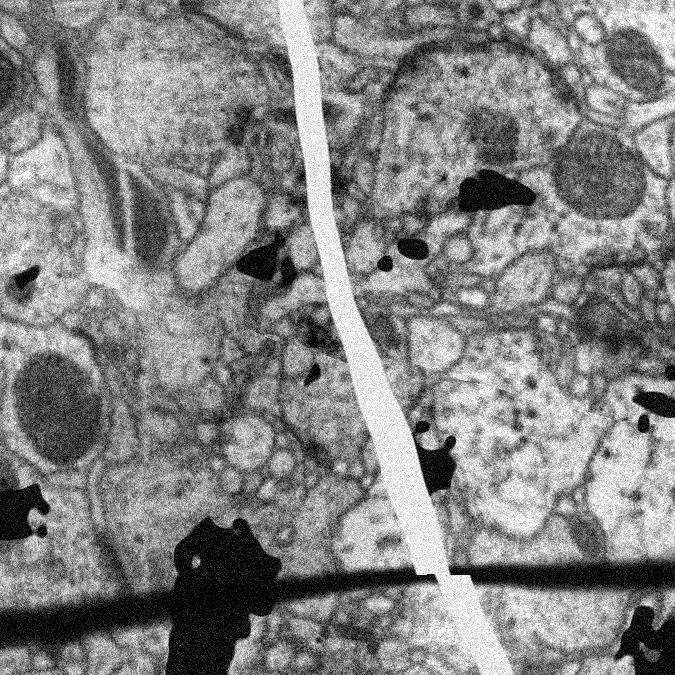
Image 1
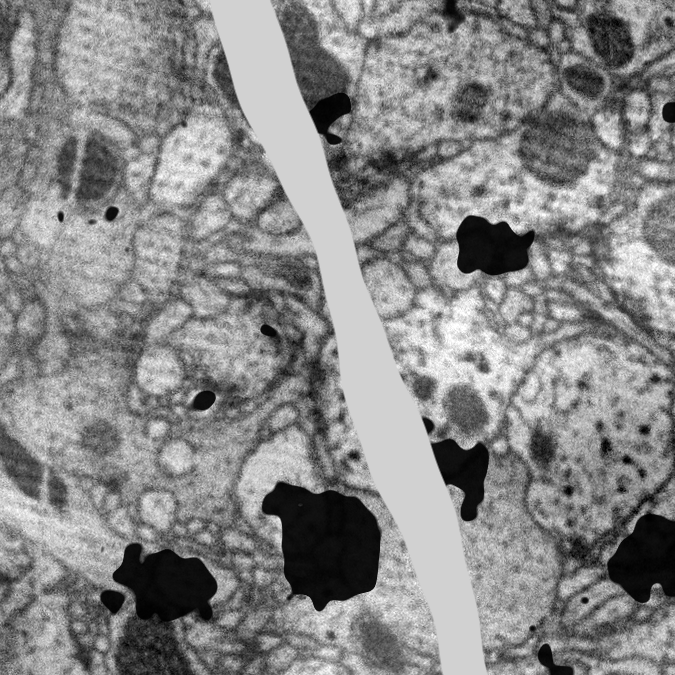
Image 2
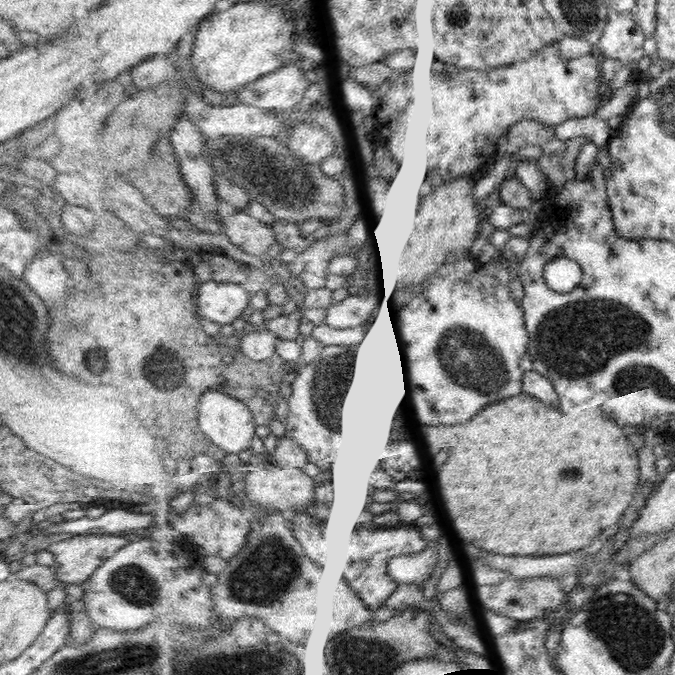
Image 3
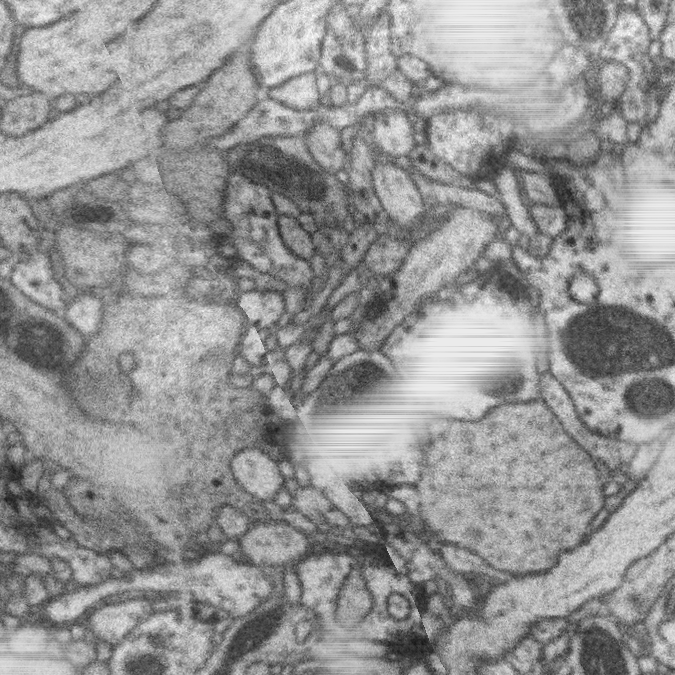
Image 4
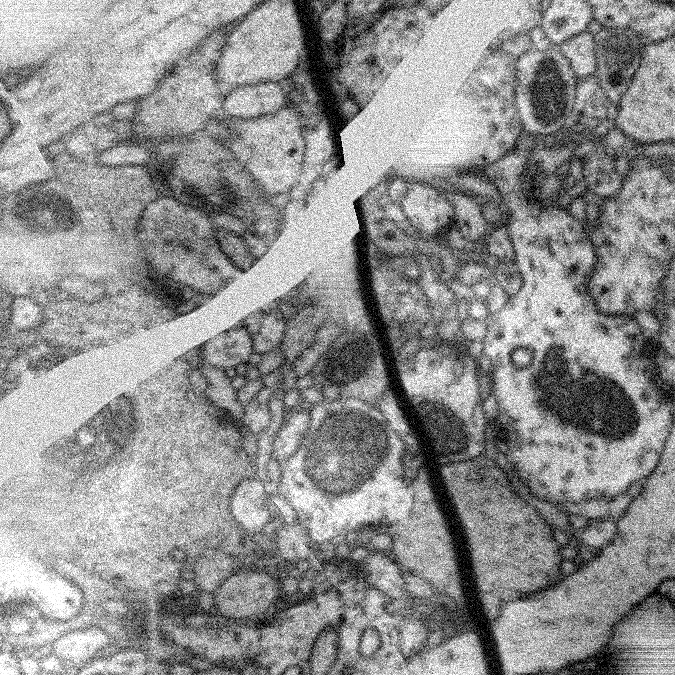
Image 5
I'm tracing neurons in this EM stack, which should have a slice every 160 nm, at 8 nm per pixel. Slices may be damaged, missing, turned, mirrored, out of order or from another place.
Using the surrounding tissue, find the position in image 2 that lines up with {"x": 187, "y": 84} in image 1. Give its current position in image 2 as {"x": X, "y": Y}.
{"x": 153, "y": 38}

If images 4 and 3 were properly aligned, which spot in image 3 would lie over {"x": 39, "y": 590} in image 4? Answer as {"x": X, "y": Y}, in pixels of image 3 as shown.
{"x": 11, "y": 527}

